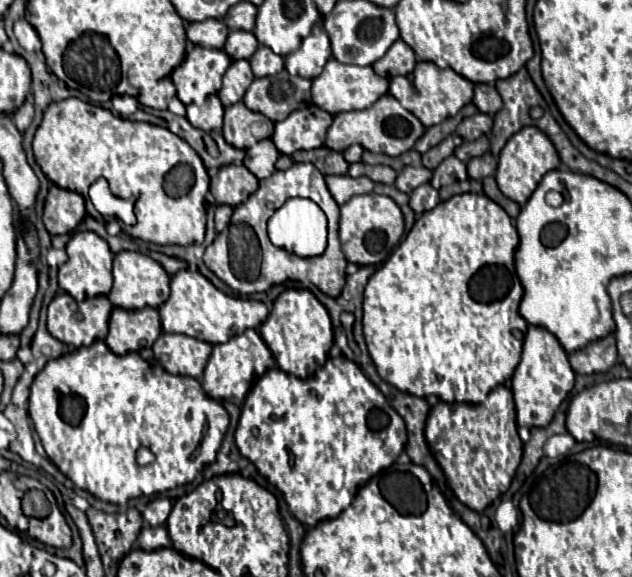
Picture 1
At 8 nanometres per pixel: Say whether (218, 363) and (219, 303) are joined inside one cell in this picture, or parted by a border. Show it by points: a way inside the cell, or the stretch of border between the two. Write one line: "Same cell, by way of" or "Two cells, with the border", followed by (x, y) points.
Two cells, with the border (212, 345), (228, 342), (229, 338), (231, 338), (232, 336), (243, 334), (243, 332), (245, 332), (245, 330), (248, 329), (258, 330)

